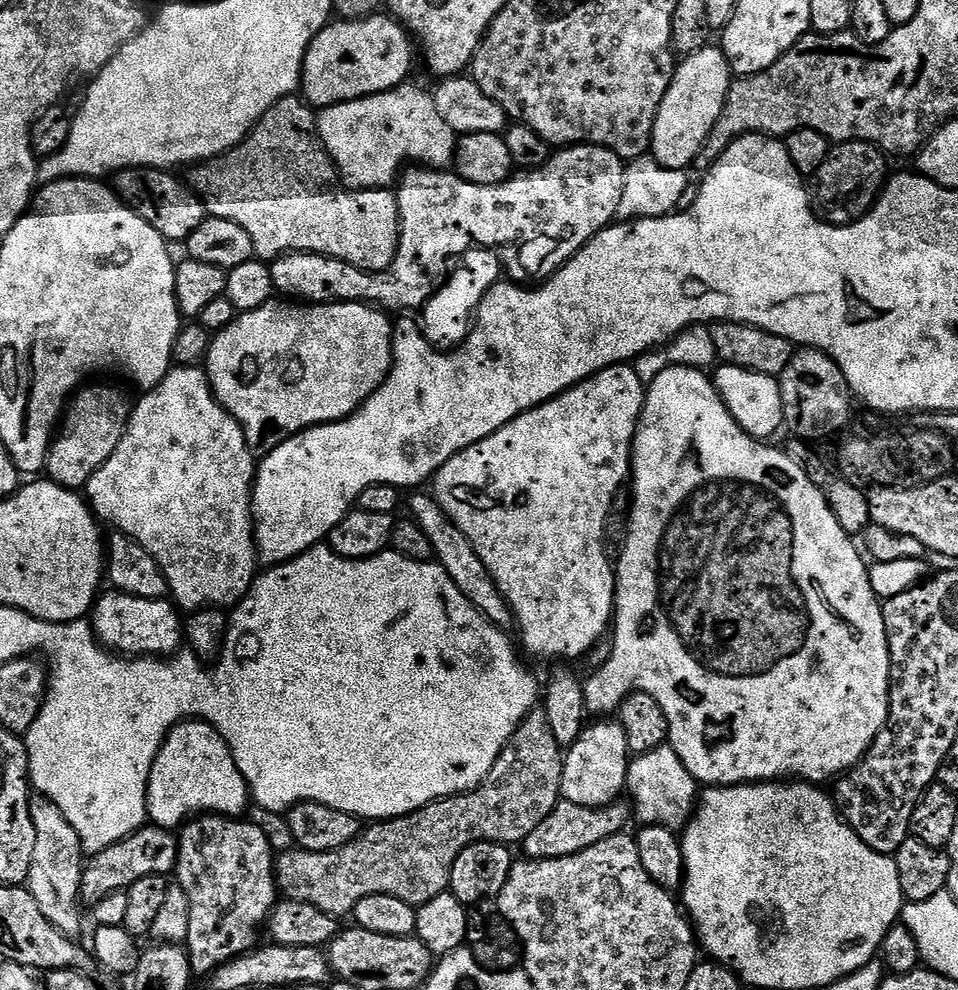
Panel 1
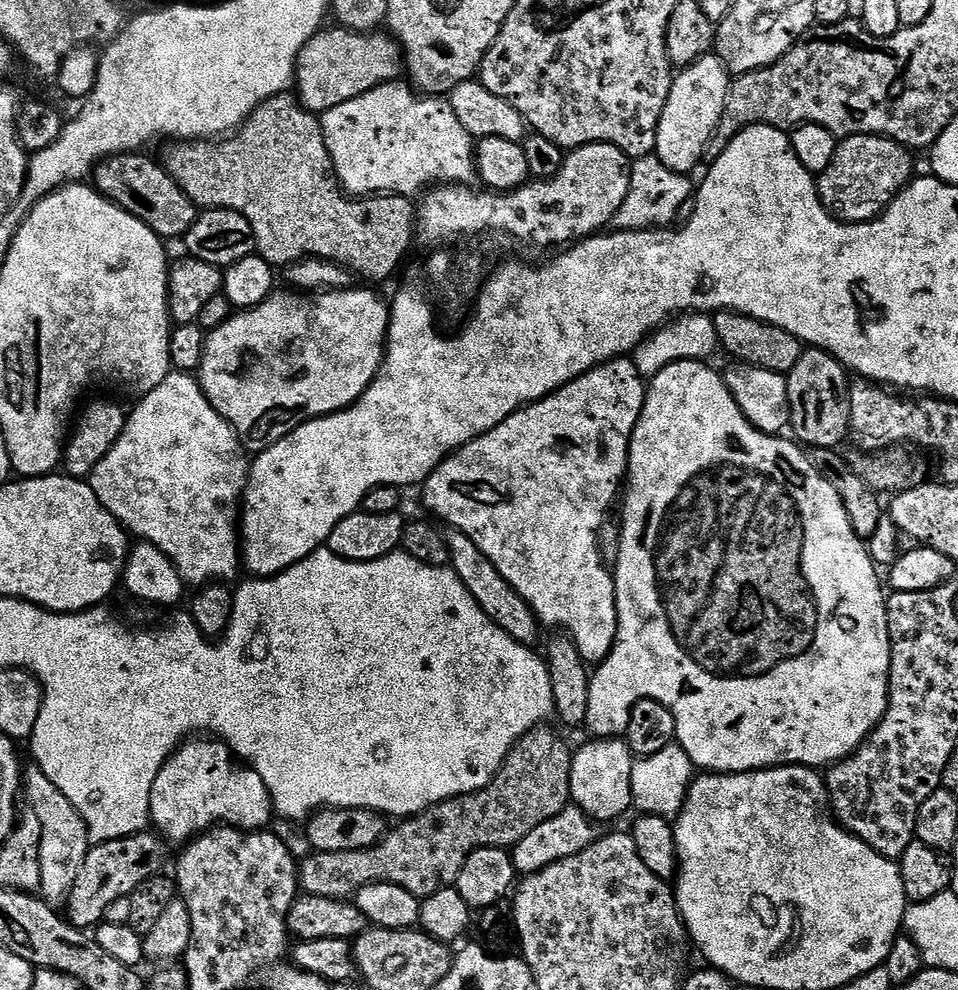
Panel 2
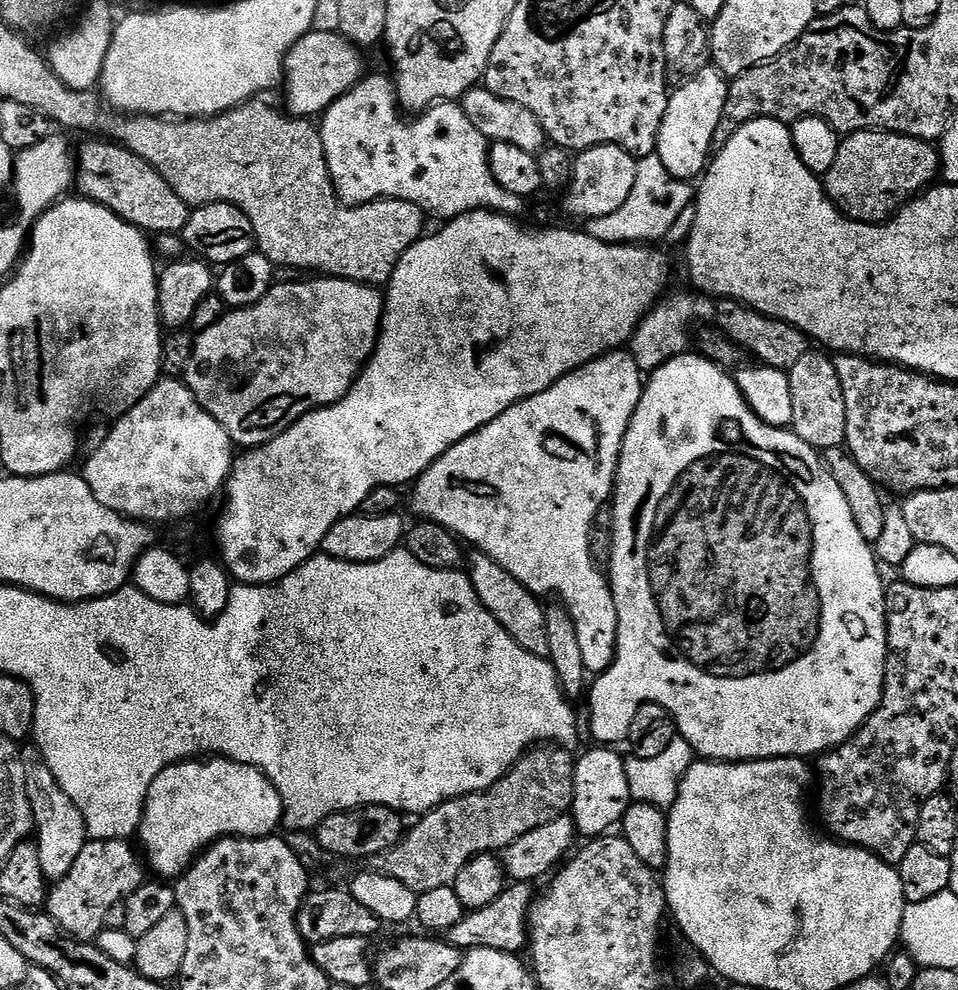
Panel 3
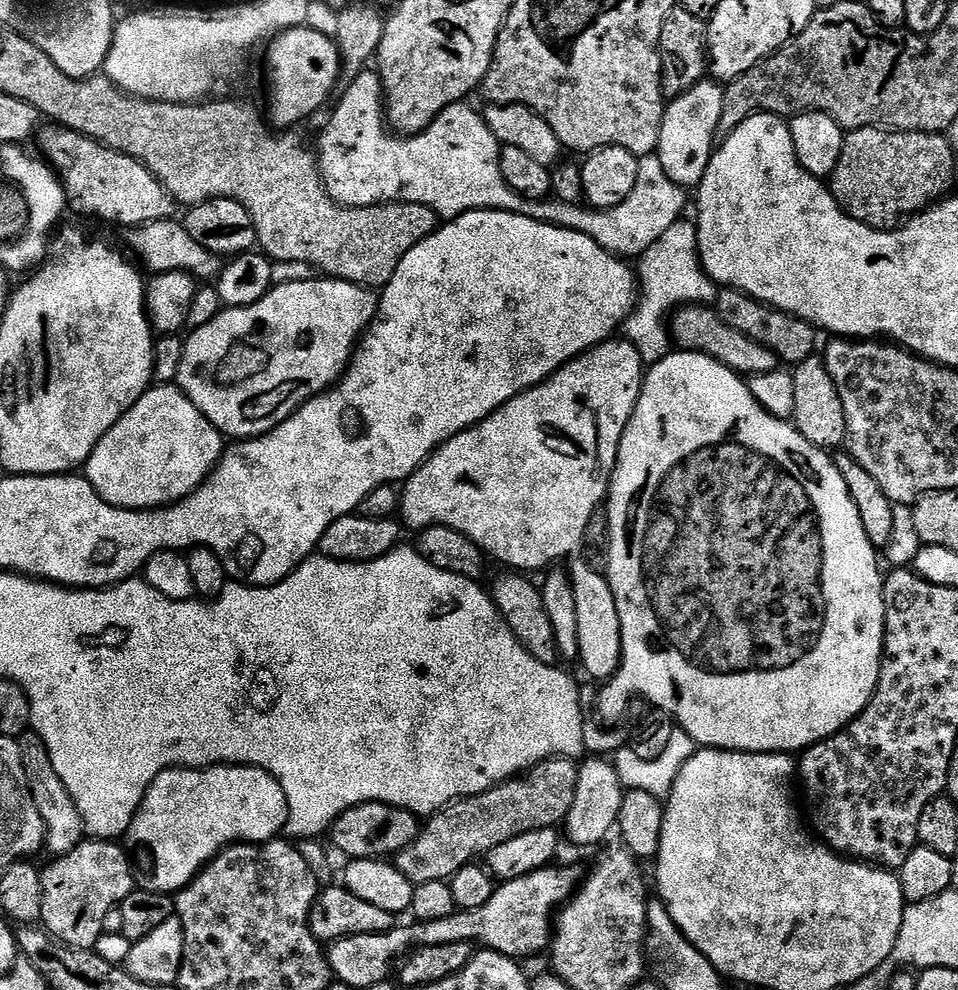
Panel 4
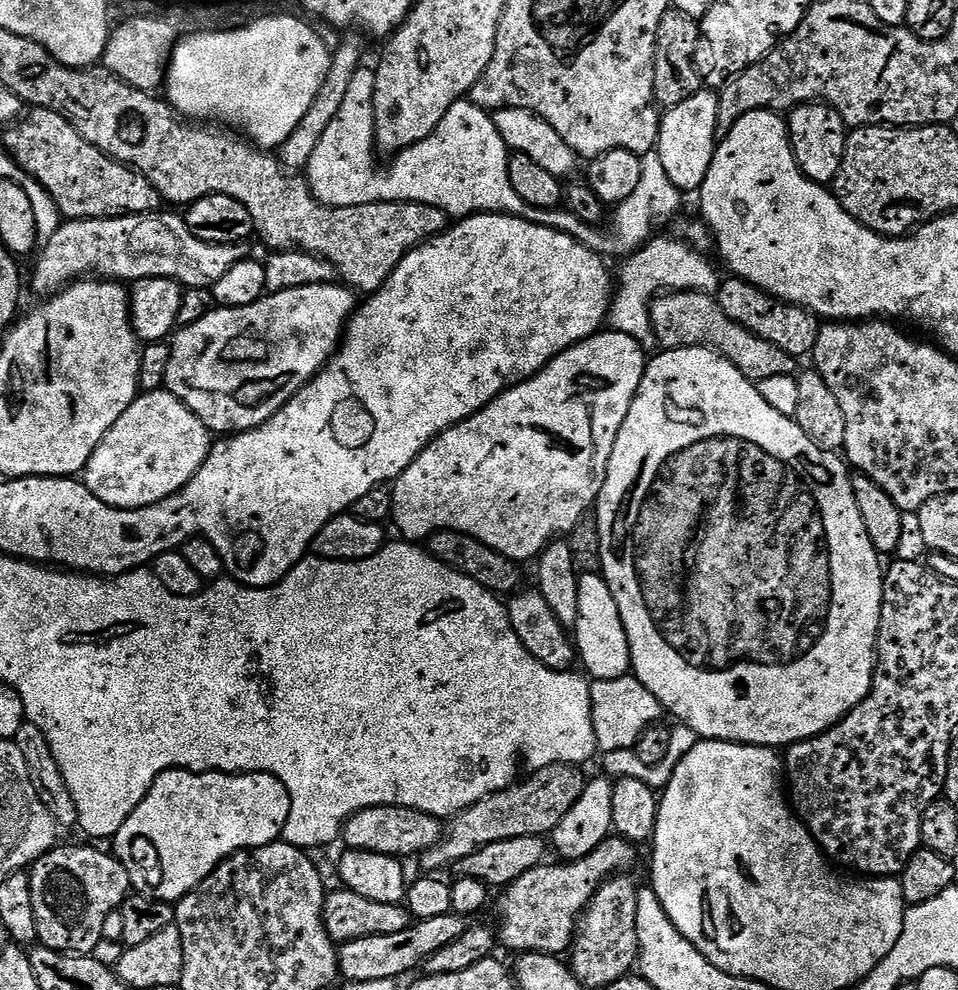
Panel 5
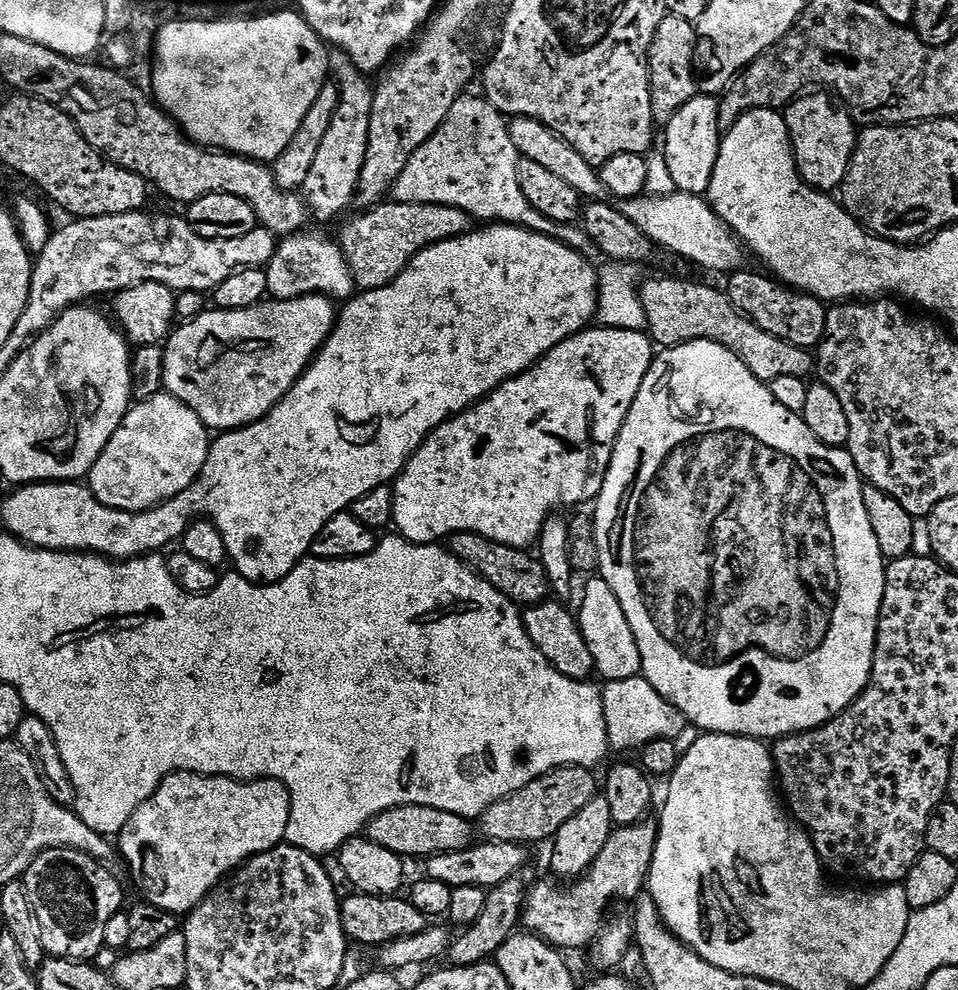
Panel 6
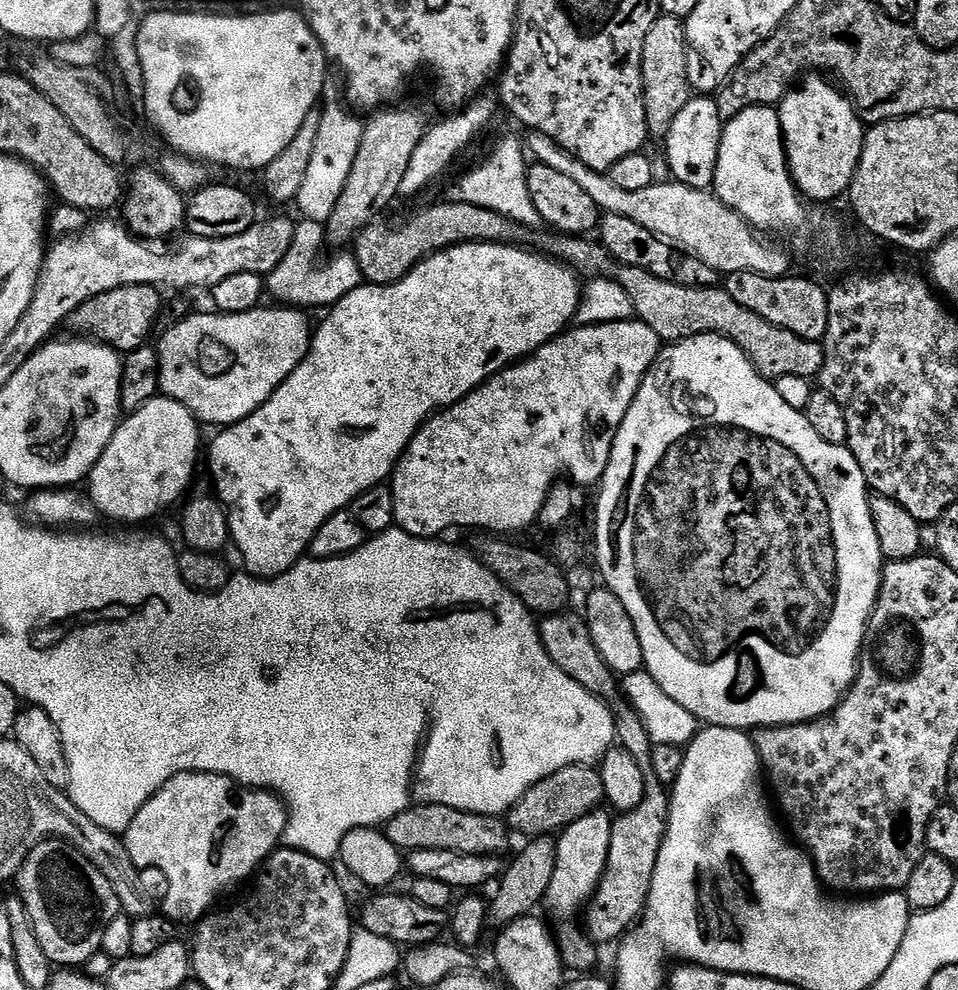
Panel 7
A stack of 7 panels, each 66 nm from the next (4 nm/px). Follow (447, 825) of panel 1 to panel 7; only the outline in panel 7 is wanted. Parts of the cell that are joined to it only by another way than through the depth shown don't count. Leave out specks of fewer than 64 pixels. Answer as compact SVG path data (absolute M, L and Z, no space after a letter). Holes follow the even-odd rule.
M590 764L566 766L550 778L542 778L507 813L506 823L513 833L521 832L524 838L547 836L569 828L578 818L597 811L605 803L604 787L599 767Z

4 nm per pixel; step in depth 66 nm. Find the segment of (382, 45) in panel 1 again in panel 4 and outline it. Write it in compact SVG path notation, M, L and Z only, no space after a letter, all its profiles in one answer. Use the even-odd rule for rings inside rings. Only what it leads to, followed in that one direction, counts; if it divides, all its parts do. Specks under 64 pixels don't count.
M301 26L288 28L285 32L272 37L268 48L268 80L272 83L272 97L268 100L267 115L272 115L271 123L277 129L288 130L299 120L307 121L319 108L329 103L328 95L336 92L336 79L340 77L340 50L336 47L335 39L316 28Z

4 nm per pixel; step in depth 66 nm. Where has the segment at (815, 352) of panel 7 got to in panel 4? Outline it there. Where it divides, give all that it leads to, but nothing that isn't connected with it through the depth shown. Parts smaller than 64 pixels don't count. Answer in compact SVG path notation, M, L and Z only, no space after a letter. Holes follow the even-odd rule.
M685 304L677 308L670 317L670 340L677 349L686 352L700 352L726 366L731 372L738 372L747 378L758 374L770 374L781 367L782 362L764 346L746 338L738 330L726 326L715 307L703 304Z

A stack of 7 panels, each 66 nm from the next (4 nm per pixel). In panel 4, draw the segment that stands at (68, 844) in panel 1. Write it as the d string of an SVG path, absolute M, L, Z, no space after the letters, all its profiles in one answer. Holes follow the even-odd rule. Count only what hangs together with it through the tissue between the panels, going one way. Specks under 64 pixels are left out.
M29 730L19 737L18 743L30 794L34 798L34 806L38 806L38 814L42 814L44 848L52 851L53 857L65 856L67 852L77 848L86 839L82 814L78 814L78 806L74 806L74 798L70 798L62 778L58 778L58 774L54 771L54 762L50 762L50 754L40 735Z

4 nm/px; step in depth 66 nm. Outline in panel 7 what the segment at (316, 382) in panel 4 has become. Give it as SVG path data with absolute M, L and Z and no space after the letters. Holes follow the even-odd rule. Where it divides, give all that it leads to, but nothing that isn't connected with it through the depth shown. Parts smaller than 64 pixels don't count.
M261 306L249 312L217 314L209 310L205 316L191 314L161 335L158 343L160 355L159 391L169 400L177 400L192 411L197 421L205 425L227 426L245 420L271 398L274 390L290 378L290 374L302 362L312 344L314 324L303 311L291 306Z

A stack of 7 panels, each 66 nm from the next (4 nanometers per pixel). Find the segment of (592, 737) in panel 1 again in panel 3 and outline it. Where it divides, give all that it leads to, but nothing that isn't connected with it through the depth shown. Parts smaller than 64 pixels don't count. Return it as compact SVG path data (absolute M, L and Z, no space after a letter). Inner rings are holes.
M592 746L584 757L576 760L574 798L570 815L576 822L577 833L584 838L595 838L613 831L621 823L629 804L633 803L630 782L626 782L625 757L604 746Z

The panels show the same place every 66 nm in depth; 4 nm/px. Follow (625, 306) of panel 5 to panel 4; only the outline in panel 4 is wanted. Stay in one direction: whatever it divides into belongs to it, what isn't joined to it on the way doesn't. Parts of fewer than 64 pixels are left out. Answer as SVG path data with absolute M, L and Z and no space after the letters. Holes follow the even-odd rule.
M687 218L678 219L638 257L638 299L622 325L623 339L636 347L645 365L657 364L670 351L672 313L685 304L715 305L717 291L718 285L705 274L700 264L695 223Z

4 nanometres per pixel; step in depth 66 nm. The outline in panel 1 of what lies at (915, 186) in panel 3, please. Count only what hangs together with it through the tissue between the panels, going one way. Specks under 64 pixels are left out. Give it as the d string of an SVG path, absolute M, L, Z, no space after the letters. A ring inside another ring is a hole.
M850 141L829 147L826 162L818 166L814 177L814 196L824 204L845 204L852 214L863 214L876 202L889 175L885 153L866 142Z

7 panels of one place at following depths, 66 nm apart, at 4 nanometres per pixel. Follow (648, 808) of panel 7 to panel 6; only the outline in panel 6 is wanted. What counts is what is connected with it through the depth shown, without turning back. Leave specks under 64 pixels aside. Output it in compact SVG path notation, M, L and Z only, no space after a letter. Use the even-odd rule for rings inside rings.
M652 818L642 819L637 824L621 824L613 827L610 838L606 838L606 846L602 846L602 854L594 858L594 862L584 871L583 876L569 883L572 884L569 888L564 885L567 883L556 878L537 879L529 887L527 899L524 901L523 927L540 936L554 948L587 949L604 929L606 923L604 911L615 900L632 902L645 891L654 862L657 831L657 821Z

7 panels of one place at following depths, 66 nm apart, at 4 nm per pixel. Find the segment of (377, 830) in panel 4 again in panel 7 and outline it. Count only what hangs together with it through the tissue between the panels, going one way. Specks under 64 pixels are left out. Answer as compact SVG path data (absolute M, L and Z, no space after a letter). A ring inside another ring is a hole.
M413 804L388 820L386 834L393 846L404 854L418 850L454 850L475 856L500 856L508 848L510 829L498 816L459 812L437 804Z

